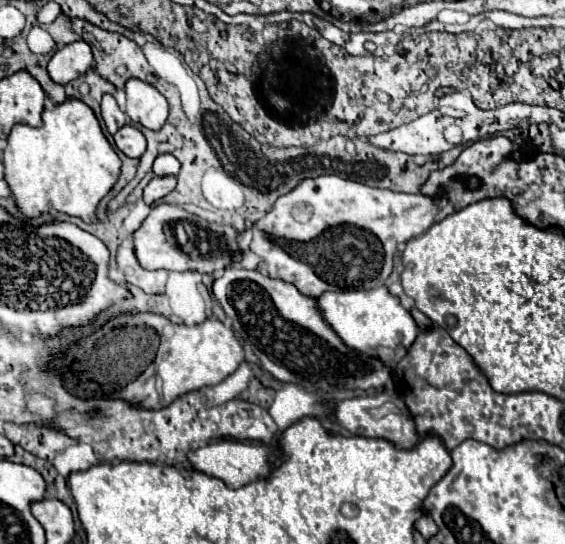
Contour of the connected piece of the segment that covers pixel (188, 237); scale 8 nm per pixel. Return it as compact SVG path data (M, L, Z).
M158 203L152 207L142 227L134 233L134 247L140 265L150 271L166 269L216 273L238 263L242 257L242 249L238 245L238 231L234 227L226 227L222 223L208 223L178 205L166 203Z

